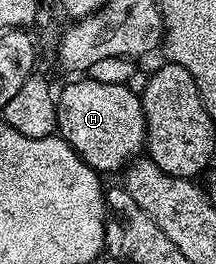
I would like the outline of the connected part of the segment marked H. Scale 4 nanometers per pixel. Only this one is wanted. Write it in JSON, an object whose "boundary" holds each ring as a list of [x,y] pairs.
{"boundary":[[[79,76],[57,94],[55,125],[58,137],[64,138],[97,172],[122,171],[132,160],[140,157],[147,140],[147,121],[143,115],[140,95],[121,84],[101,84]]]}

